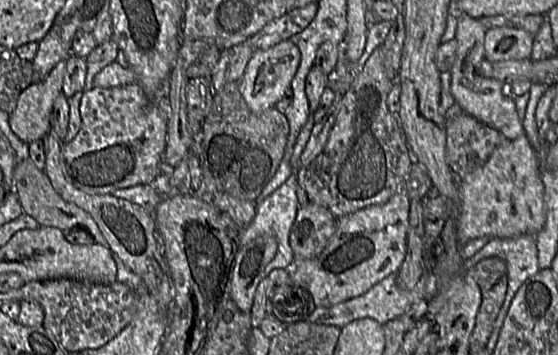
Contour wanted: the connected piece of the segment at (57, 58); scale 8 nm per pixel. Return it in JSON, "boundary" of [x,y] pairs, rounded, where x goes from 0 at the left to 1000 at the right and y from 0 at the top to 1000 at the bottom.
{"boundary":[[[102,45],[86,93],[68,118],[68,144],[57,169],[63,231],[77,225],[104,177],[118,169],[127,152],[115,141],[104,85],[106,54]]]}

